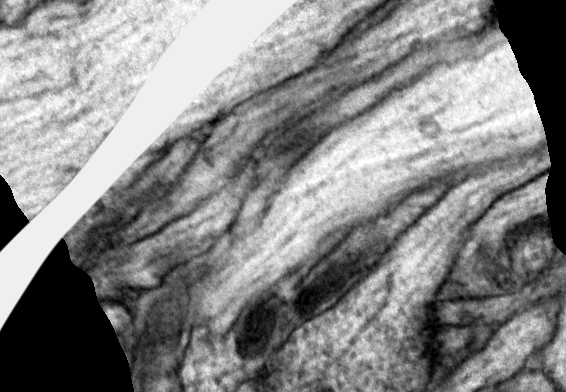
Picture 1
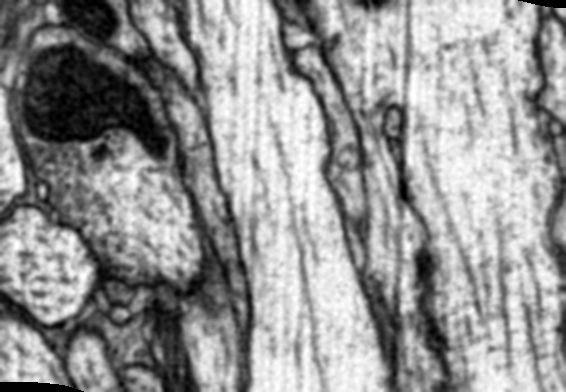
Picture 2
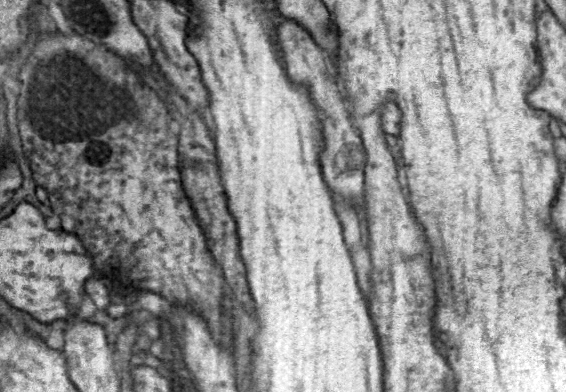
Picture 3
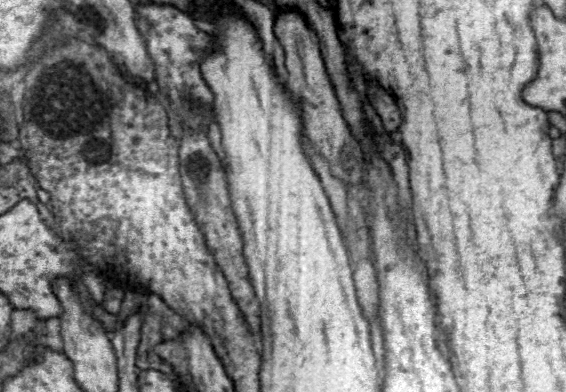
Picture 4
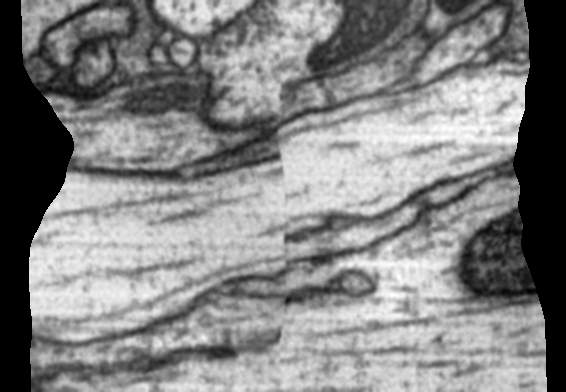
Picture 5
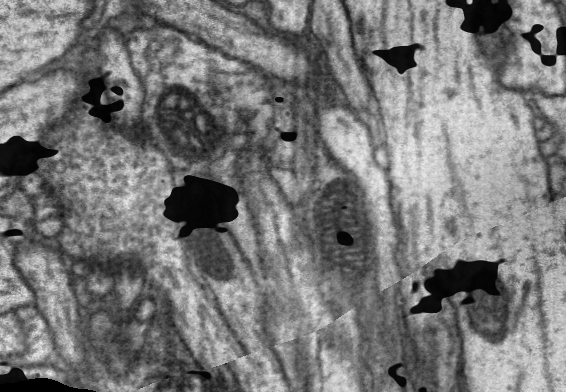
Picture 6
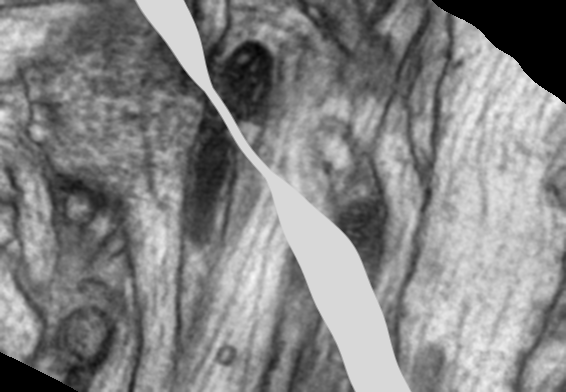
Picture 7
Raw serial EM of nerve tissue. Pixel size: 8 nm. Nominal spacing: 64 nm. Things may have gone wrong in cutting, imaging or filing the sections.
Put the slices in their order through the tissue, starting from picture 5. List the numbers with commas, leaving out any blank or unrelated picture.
5, 2, 3, 4, 1, 7, 6

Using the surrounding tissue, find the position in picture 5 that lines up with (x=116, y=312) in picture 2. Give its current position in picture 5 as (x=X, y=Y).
(x=164, y=48)

